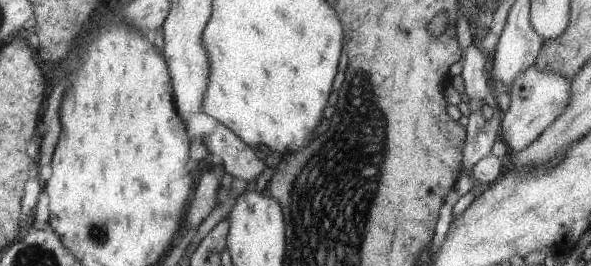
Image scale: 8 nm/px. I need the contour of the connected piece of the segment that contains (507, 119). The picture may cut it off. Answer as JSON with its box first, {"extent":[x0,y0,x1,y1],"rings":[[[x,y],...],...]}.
{"extent":[499,65,572,151],"rings":[[[531,65],[513,79],[509,88],[510,105],[501,117],[499,137],[507,148],[520,151],[531,145],[567,109],[572,96],[571,79],[557,73],[547,74]]]}

